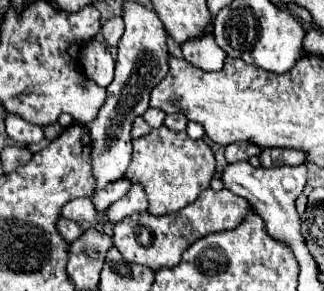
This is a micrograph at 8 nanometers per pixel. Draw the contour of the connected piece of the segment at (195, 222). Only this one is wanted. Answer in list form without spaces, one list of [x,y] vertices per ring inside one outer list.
[[[206,189],[198,195],[196,201],[192,201],[188,207],[182,207],[182,211],[176,211],[172,215],[154,217],[150,213],[144,213],[122,219],[114,227],[114,247],[122,253],[126,261],[142,263],[146,267],[152,267],[154,271],[162,267],[176,267],[180,263],[184,249],[188,249],[194,241],[210,233],[238,227],[240,221],[244,221],[248,209],[250,209],[248,201],[240,195],[234,195],[228,189],[222,191]]]

